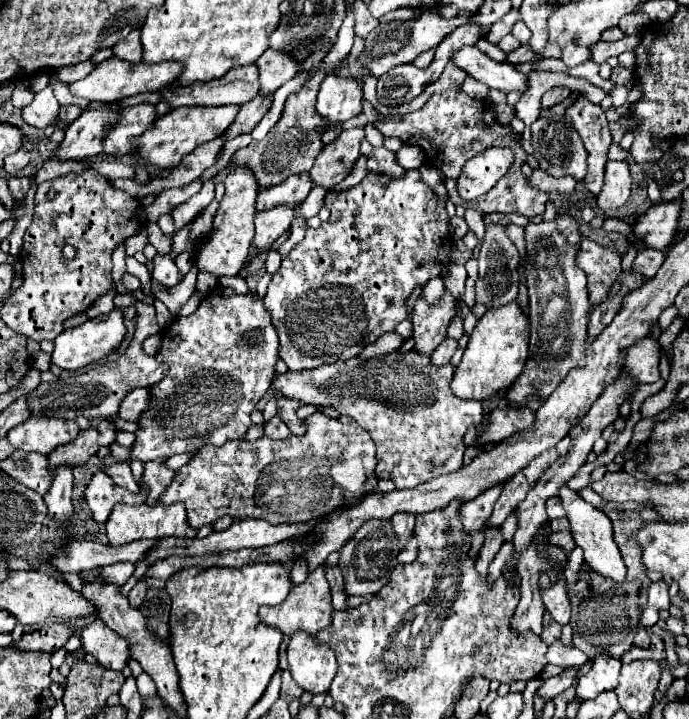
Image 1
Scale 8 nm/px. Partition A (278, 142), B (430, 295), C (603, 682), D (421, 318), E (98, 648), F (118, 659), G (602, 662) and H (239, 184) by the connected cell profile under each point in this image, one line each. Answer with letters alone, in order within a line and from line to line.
A
B
C G
D
E F
H

